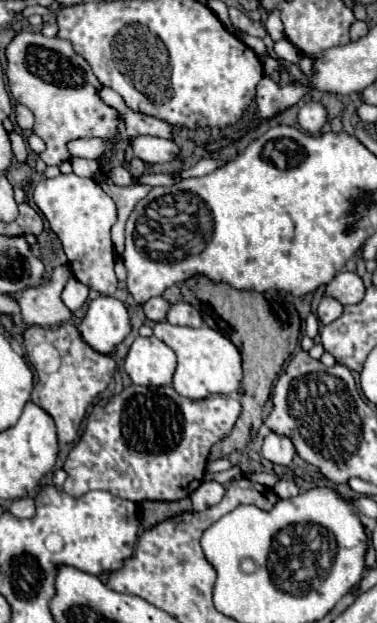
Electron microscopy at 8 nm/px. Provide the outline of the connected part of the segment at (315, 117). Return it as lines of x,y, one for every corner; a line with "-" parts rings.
308,101
302,105
298,113
298,123
308,133
318,133
326,123
326,109
318,101

